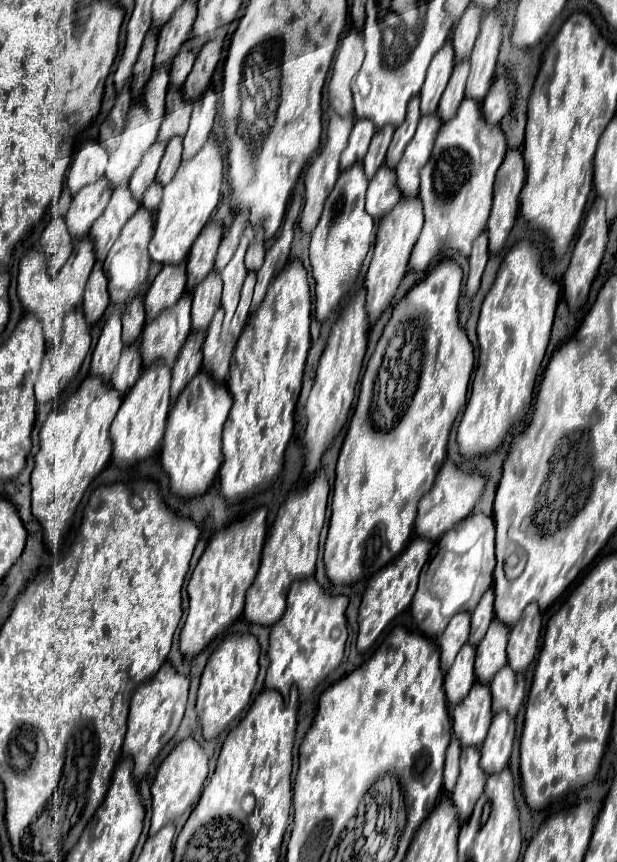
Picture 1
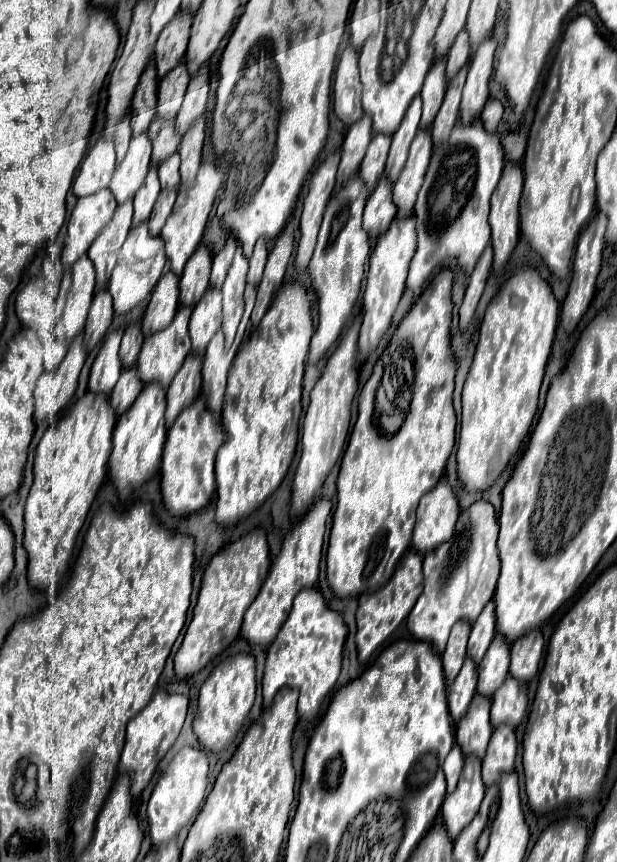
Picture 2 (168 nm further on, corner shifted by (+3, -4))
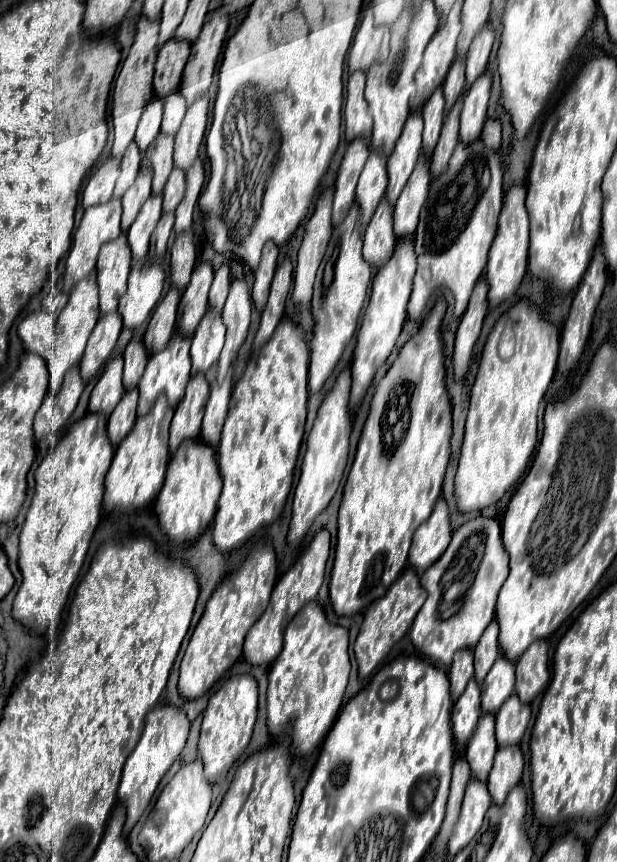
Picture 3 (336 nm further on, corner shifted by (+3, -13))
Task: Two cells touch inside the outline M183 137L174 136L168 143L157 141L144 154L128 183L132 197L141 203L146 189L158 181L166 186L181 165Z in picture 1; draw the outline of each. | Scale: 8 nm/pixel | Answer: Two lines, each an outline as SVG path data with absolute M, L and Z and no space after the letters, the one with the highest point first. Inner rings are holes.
M174 136L174 138L167 143L155 181L158 181L158 183L163 186L166 186L166 184L172 181L173 176L176 175L181 165L182 153L183 137Z
M157 141L152 144L151 148L144 154L140 165L133 172L128 183L132 197L141 203L146 189L152 185L156 179L158 168L167 143Z

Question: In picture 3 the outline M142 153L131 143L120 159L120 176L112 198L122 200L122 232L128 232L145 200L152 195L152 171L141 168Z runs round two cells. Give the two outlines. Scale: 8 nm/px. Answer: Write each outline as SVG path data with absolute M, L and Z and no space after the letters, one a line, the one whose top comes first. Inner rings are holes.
M131 143L120 159L120 176L114 187L112 198L122 200L123 194L134 185L140 171L142 153L136 143Z
M140 168L134 185L123 194L122 198L122 232L128 232L137 218L139 210L145 200L152 195L152 171L149 168Z

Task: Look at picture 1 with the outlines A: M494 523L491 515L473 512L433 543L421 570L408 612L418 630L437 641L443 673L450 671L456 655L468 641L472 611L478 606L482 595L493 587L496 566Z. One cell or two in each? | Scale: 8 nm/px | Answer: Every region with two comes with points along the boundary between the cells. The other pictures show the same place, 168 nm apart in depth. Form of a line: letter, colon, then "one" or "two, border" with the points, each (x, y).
A: two, border (471, 612), (459, 611), (456, 613), (436, 640)

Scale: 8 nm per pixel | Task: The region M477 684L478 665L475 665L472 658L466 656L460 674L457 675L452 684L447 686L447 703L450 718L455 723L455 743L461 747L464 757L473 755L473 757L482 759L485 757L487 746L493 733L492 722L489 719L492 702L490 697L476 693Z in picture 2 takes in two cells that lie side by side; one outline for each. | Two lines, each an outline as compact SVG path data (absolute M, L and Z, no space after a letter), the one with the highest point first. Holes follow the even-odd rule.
M466 656L460 674L457 675L452 684L447 686L449 715L454 723L460 721L465 713L468 713L470 702L476 694L477 684L478 665L475 665L472 658Z
M476 693L470 702L468 713L455 723L455 743L461 747L464 757L485 757L493 733L489 719L491 706L490 697Z

